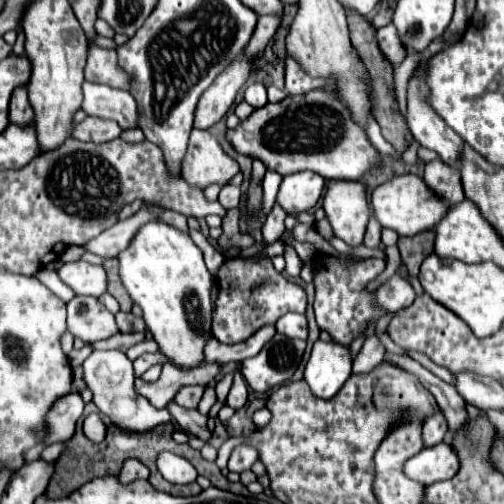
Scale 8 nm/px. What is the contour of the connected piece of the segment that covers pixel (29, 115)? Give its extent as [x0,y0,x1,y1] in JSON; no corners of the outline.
[9,86,33,126]

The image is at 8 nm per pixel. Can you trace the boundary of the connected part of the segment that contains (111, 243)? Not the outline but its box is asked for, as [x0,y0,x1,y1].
[83,208,155,260]

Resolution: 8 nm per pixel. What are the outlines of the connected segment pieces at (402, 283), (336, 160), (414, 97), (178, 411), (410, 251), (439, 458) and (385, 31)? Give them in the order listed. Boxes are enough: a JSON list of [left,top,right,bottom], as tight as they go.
[[375,274,415,312],[227,86,381,180],[407,72,465,166],[167,402,211,442],[399,230,433,276],[403,442,459,486],[377,24,407,66]]

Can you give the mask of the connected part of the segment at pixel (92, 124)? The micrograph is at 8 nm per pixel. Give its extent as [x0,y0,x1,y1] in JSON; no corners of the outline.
[73,116,121,142]

